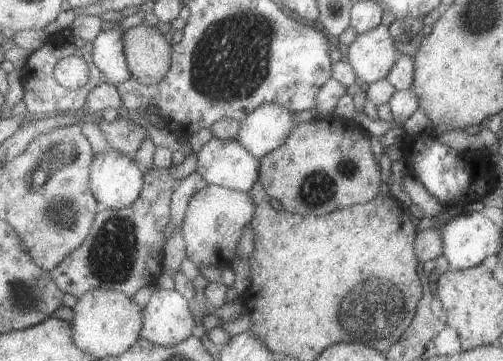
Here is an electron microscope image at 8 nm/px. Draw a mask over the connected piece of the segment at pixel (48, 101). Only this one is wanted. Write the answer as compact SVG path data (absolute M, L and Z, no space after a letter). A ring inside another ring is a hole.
M62 36L51 37L43 48L37 50L35 53L31 53L31 58L29 58L29 62L24 70L26 71L24 82L26 96L24 102L33 118L56 115L57 113L86 113L85 107L89 94L97 86L105 82L103 72L99 70L94 60L94 44L83 39L71 42L71 40L64 40ZM72 55L86 57L89 64L91 78L89 78L89 82L82 88L67 89L61 86L55 78L57 64L62 59Z

